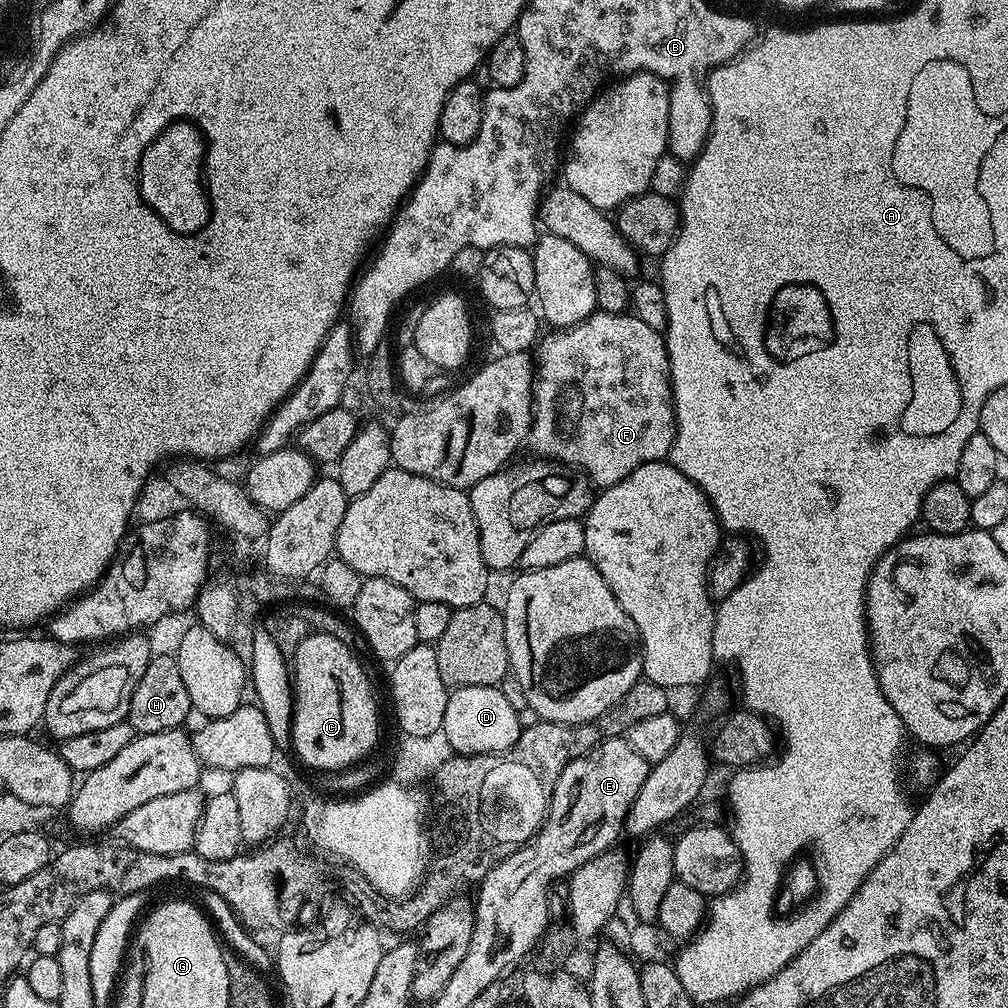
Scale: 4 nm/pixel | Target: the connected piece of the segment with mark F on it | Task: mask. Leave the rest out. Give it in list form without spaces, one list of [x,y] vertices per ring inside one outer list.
[[[599,310],[587,316],[581,324],[576,324],[572,328],[552,330],[549,333],[549,336],[547,333],[538,344],[540,360],[538,356],[538,367],[534,372],[532,428],[528,432],[527,447],[532,447],[540,455],[537,457],[545,461],[571,466],[579,470],[593,485],[600,480],[600,488],[612,487],[613,480],[621,481],[622,478],[626,478],[626,474],[634,474],[634,470],[638,470],[638,466],[646,462],[664,460],[668,451],[672,449],[672,443],[676,437],[676,407],[672,405],[672,375],[668,365],[668,346],[665,337],[661,333],[650,330],[650,326],[646,326],[646,322],[642,322],[637,316],[606,313]]]

